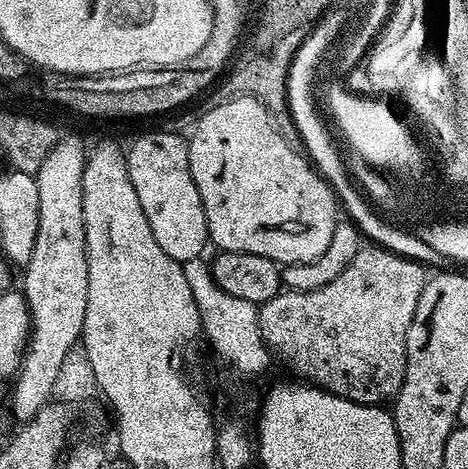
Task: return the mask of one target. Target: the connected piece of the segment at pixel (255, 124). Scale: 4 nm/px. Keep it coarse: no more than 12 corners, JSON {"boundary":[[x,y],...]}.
{"boundary":[[254,96],[191,128],[190,173],[222,251],[313,263],[331,185]]}

